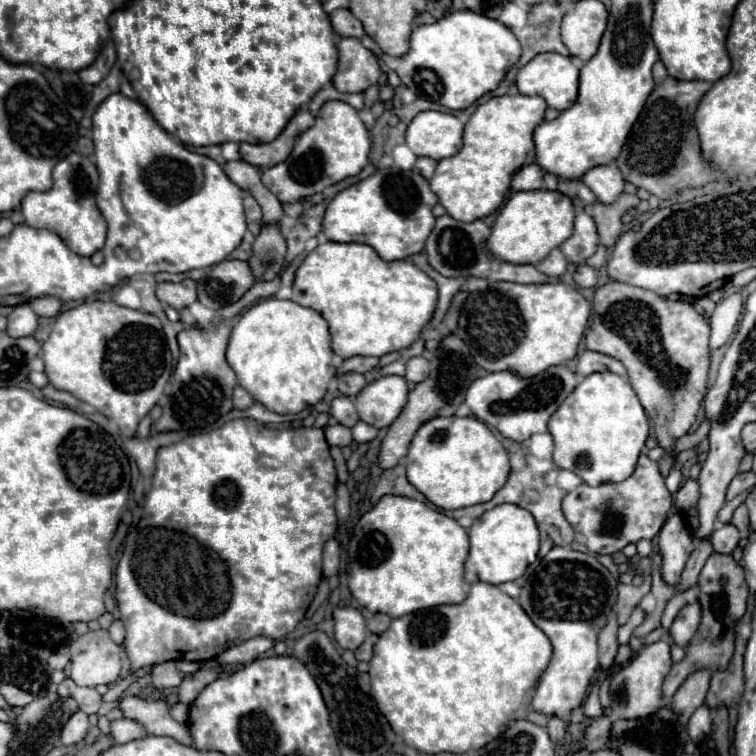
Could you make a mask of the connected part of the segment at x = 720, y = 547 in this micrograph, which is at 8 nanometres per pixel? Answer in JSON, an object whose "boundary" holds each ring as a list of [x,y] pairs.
{"boundary":[[[732,523],[718,525],[716,531],[710,535],[710,541],[716,553],[732,553],[740,541],[740,533]]]}

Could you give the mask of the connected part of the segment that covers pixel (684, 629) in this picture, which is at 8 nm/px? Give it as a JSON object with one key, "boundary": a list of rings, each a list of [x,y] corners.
{"boundary":[[[692,603],[692,605],[686,605],[678,617],[674,619],[672,623],[672,629],[670,629],[670,637],[676,645],[680,647],[686,647],[690,643],[690,637],[694,637],[696,629],[698,629],[698,623],[700,623],[700,605],[698,603]]]}

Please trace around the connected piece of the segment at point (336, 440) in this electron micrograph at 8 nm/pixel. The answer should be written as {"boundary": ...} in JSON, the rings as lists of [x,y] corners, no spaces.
{"boundary":[[[336,423],[336,425],[328,425],[328,427],[324,429],[324,433],[326,433],[328,445],[346,447],[346,445],[352,443],[352,433],[350,433],[350,429],[344,427],[344,425],[338,425],[338,423]]]}

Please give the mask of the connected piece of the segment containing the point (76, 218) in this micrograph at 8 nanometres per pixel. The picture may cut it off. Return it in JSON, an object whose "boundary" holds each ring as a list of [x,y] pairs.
{"boundary":[[[70,153],[54,167],[52,179],[54,179],[54,185],[50,191],[44,191],[44,193],[30,191],[22,199],[20,209],[22,209],[24,221],[30,227],[40,227],[40,229],[44,227],[58,233],[74,253],[82,257],[90,257],[92,253],[102,249],[106,239],[106,221],[100,209],[96,207],[96,189],[98,189],[96,165],[92,163],[92,159],[84,155]]]}

